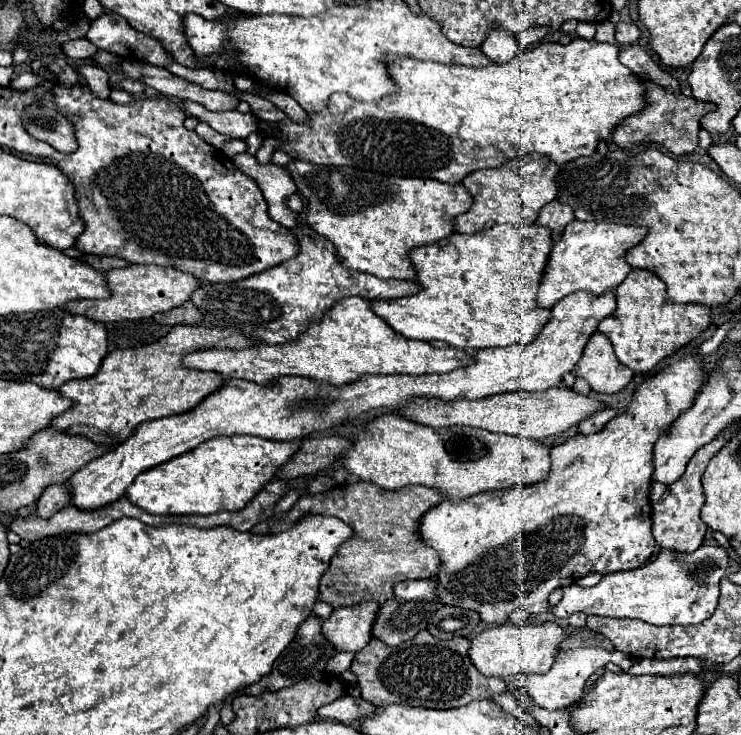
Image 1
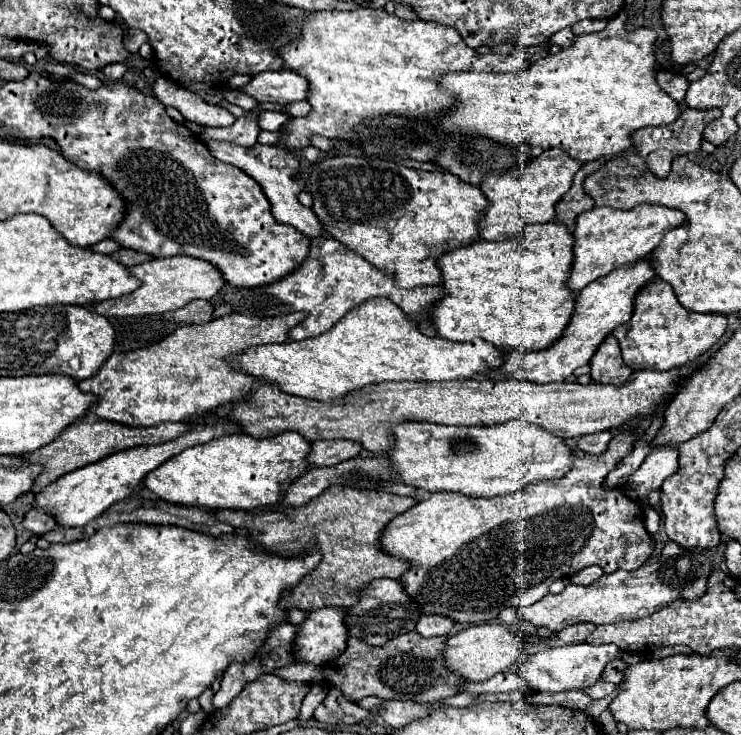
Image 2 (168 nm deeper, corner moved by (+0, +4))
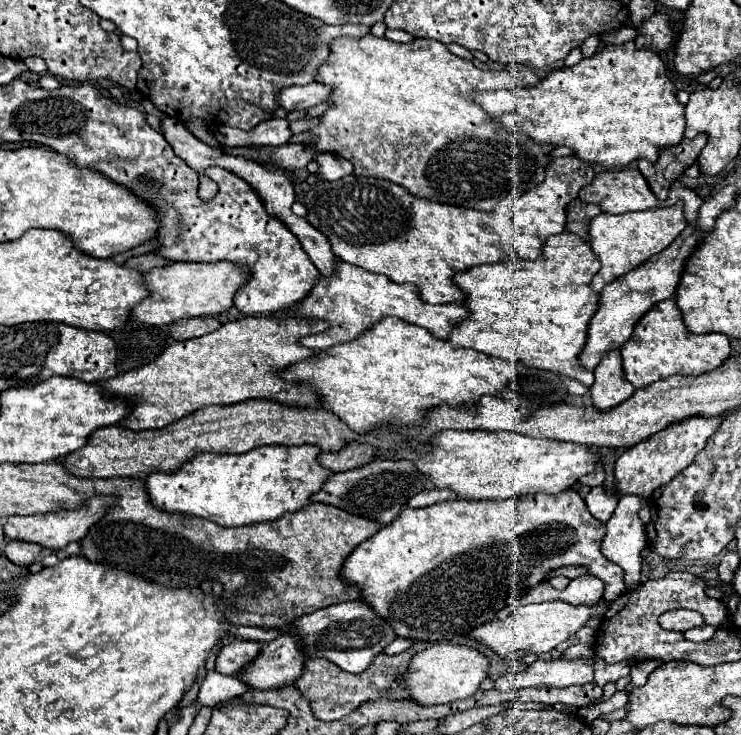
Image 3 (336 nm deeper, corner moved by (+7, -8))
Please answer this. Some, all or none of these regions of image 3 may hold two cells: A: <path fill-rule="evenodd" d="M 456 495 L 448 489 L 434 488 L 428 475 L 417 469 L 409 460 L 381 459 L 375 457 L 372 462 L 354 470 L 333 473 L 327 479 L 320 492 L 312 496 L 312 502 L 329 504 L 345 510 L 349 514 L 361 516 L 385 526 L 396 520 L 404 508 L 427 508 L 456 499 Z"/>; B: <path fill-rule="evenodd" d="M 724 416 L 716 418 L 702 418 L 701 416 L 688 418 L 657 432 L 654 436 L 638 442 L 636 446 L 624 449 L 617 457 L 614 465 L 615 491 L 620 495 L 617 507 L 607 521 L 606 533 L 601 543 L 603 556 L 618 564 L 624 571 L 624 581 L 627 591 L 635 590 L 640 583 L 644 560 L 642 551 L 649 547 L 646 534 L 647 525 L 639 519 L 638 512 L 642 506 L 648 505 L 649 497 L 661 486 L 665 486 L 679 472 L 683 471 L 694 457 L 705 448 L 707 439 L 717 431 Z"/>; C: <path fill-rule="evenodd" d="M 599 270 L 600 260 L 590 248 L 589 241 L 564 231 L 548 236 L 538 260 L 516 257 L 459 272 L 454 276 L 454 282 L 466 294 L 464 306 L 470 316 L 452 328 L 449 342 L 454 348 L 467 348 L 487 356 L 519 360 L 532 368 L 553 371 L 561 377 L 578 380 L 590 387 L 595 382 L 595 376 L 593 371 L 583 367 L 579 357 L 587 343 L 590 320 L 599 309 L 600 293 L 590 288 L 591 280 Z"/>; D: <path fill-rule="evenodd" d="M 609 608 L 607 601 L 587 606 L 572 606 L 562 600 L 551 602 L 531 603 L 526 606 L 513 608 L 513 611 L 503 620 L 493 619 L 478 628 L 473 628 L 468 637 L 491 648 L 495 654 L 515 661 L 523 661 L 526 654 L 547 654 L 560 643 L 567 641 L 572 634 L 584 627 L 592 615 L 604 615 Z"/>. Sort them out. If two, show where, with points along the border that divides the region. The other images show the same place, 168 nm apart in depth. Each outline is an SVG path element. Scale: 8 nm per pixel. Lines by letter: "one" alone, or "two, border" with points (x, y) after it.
A: two, border (432, 487), (412, 496), (407, 501), (408, 506)
B: two, border (620, 495), (635, 494), (647, 499)
C: one
D: one

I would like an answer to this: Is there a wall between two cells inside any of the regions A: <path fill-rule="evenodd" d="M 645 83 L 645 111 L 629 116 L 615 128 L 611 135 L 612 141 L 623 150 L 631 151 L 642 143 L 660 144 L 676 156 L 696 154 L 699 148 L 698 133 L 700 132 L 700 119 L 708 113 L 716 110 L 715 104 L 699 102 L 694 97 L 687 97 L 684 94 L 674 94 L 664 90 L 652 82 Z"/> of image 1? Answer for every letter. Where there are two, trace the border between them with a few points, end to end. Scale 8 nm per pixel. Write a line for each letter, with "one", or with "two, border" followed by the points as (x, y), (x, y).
A: one

